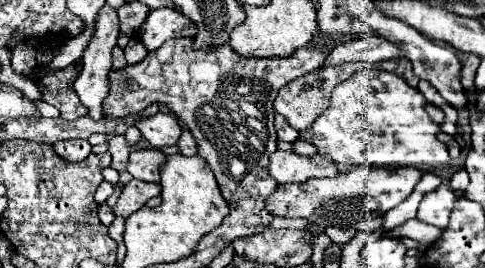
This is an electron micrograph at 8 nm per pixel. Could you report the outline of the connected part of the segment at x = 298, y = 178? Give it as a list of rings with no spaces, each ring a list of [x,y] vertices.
[[[274,151],[270,155],[270,175],[276,183],[304,183],[312,177],[336,177],[338,167],[324,155],[300,157],[294,151]]]

